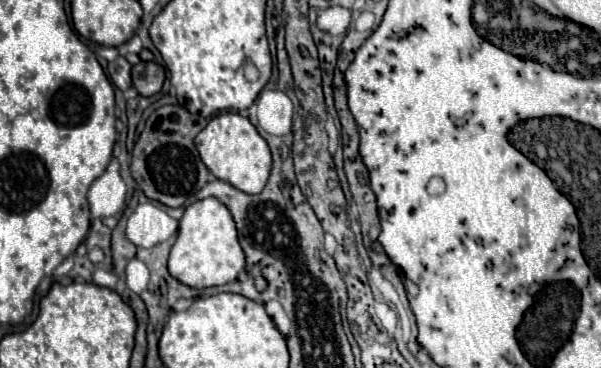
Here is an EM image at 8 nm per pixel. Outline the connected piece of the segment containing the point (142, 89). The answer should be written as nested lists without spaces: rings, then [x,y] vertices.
[[[139,62],[131,68],[131,82],[141,96],[151,96],[161,90],[165,82],[165,70],[155,62]]]

